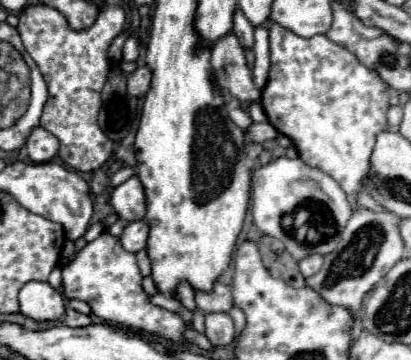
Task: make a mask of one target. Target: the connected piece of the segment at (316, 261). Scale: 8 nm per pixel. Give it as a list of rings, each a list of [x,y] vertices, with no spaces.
[[[309,255],[307,259],[299,261],[299,269],[303,277],[311,277],[319,271],[319,267],[323,265],[323,255]]]

